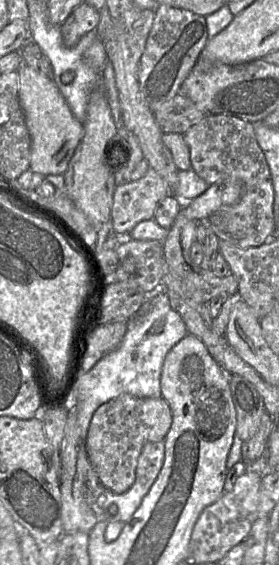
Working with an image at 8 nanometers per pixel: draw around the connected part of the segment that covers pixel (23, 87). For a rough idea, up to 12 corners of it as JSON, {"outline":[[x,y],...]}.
{"outline":[[23,64],[30,170],[63,175],[83,136],[54,79]]}

